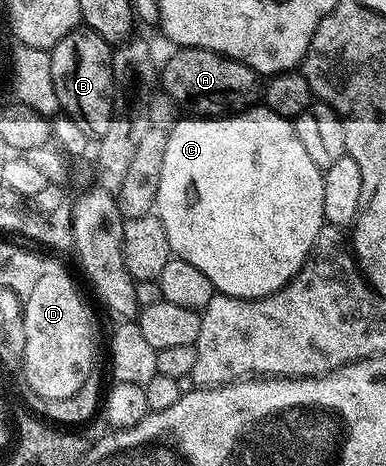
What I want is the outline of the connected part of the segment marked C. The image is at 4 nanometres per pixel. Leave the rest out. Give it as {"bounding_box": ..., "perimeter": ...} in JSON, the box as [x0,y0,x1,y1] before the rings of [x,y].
{"bounding_box":[155,108,327,298],"perimeter":[[[245,108],[228,116],[185,116],[182,122],[175,123],[167,130],[167,152],[163,152],[163,172],[159,172],[155,213],[163,224],[163,232],[167,232],[172,257],[187,260],[187,264],[195,264],[195,268],[199,268],[199,272],[203,272],[203,276],[211,280],[216,293],[236,298],[262,298],[282,290],[309,259],[309,253],[315,244],[315,236],[319,236],[319,232],[327,224],[323,212],[324,179],[324,173],[303,149],[299,136],[295,136],[292,121],[275,112],[264,108]]]}

